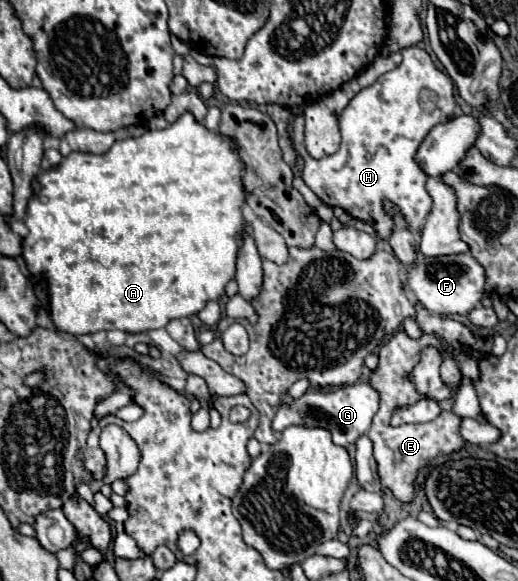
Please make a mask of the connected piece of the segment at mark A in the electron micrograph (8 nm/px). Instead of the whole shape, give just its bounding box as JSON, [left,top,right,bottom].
[23,113,245,333]

